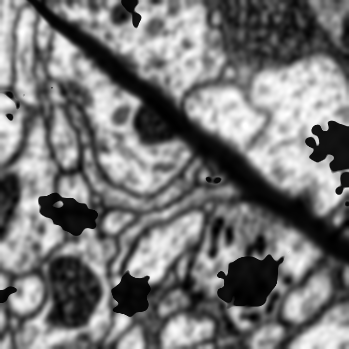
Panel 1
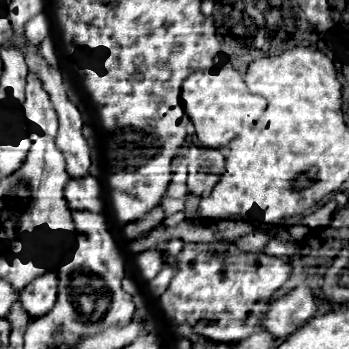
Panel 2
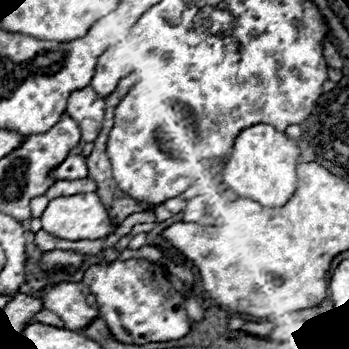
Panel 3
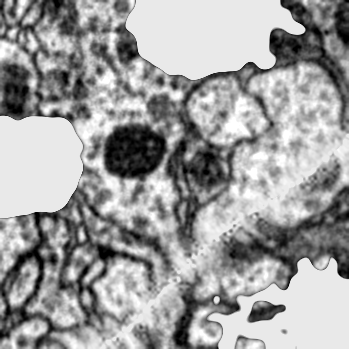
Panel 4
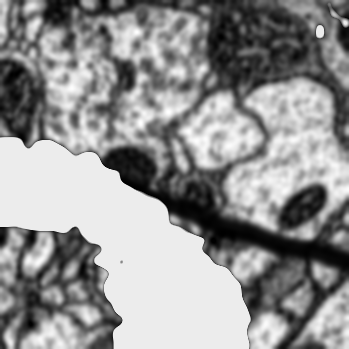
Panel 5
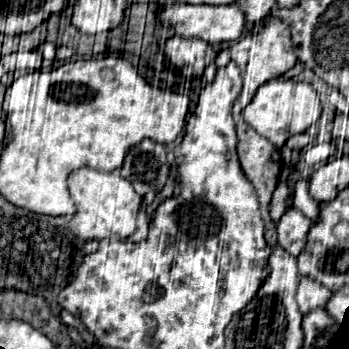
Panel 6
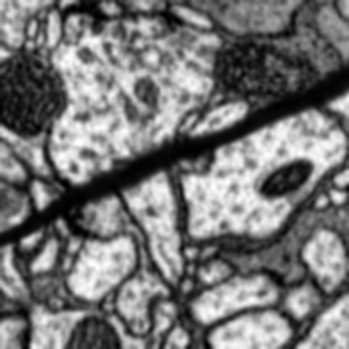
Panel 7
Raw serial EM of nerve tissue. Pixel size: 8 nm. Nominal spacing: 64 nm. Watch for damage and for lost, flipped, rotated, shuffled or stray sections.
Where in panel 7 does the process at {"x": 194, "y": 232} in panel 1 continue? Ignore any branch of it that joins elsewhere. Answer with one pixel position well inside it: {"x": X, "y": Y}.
{"x": 99, "y": 267}

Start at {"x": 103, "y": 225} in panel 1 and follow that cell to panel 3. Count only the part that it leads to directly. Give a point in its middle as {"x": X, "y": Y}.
{"x": 73, "y": 168}

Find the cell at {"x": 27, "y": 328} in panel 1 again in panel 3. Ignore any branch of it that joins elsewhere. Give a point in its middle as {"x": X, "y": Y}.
{"x": 9, "y": 183}

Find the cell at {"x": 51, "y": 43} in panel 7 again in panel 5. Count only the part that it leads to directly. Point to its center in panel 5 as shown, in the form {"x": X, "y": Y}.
{"x": 34, "y": 27}

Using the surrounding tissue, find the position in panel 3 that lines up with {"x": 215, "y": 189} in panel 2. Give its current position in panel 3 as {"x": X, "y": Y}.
{"x": 205, "y": 226}

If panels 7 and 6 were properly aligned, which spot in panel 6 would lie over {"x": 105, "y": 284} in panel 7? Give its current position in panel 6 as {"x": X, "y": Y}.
{"x": 292, "y": 90}

